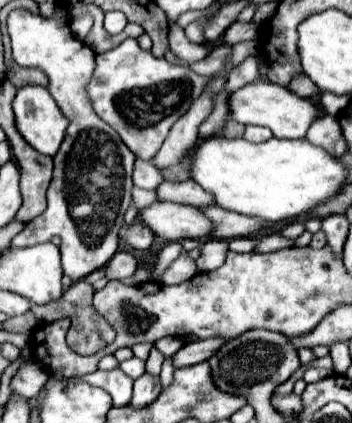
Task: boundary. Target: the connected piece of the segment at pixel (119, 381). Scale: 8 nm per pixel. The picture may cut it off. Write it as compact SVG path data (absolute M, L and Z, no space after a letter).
M114 368L114 370L108 370L108 372L98 370L98 372L92 372L84 378L80 376L80 378L70 378L70 380L82 380L82 382L88 382L92 386L106 390L112 396L114 406L126 406L132 400L134 380L130 376L126 376L120 368Z

